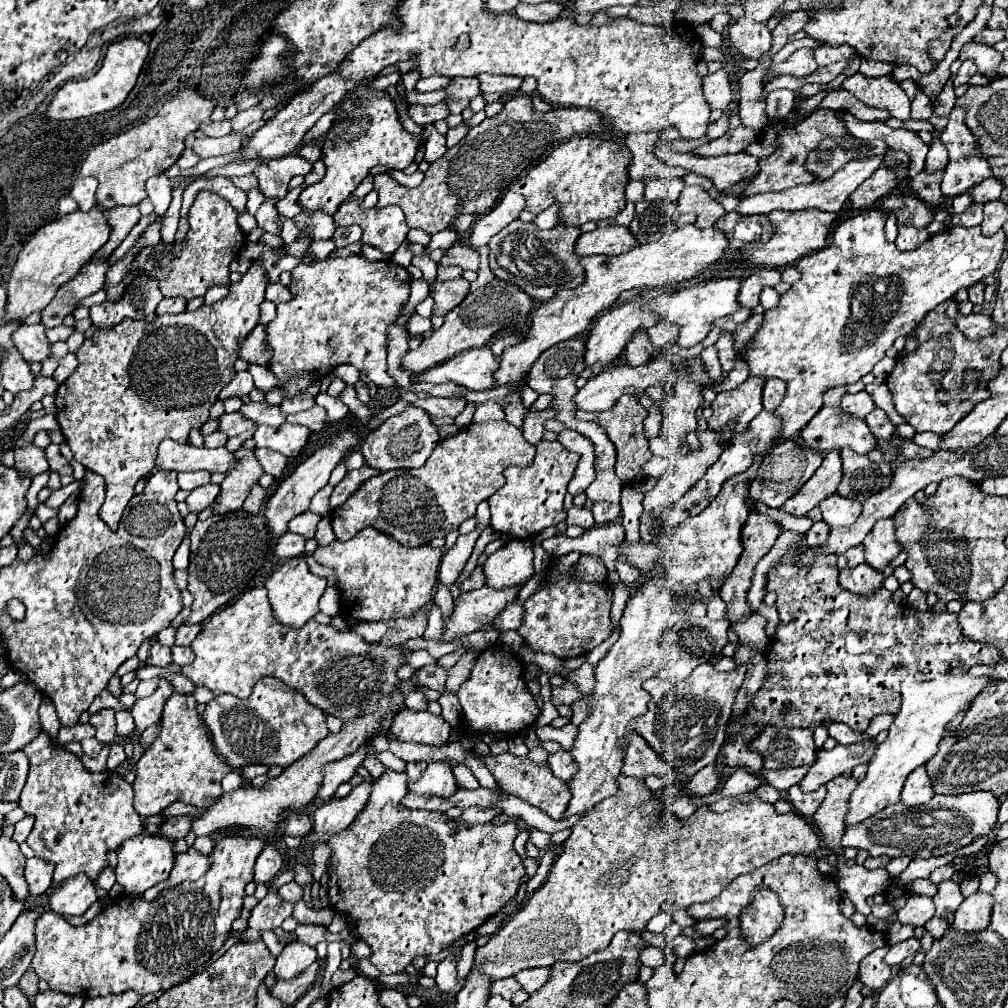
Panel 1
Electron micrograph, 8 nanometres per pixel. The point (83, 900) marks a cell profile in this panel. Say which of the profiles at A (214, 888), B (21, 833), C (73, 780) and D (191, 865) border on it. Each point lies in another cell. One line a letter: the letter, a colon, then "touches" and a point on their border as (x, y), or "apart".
A: touches (57, 913)
B: apart
C: touches (75, 875)
D: apart

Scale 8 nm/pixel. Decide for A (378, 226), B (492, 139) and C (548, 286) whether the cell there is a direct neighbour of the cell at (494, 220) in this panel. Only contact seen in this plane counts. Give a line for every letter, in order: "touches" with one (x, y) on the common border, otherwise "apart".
A: apart
B: touches (488, 210)
C: touches (501, 229)

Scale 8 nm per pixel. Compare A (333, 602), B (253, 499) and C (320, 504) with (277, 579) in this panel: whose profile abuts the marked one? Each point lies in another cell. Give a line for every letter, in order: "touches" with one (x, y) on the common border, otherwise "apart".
A: touches (320, 598)
B: apart
C: apart

